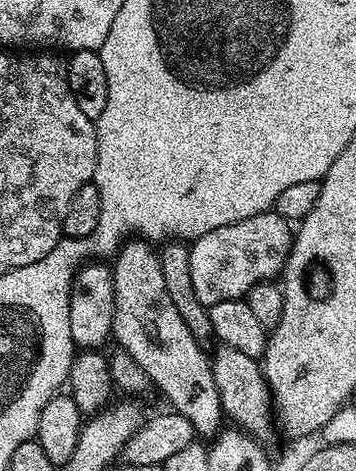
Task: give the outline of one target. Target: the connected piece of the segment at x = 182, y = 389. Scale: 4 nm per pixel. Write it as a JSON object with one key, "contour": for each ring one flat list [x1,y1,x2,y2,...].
{"contour":[[134,236,121,243,111,269,114,284,112,337,118,342,116,345,143,368,150,383,156,389,158,386,162,396,173,405,170,407,175,413,191,420,194,435,212,439,223,426,213,363,210,355,201,351,204,350,202,343,197,342,187,324,183,324,183,316,179,316,175,304,171,304,171,296,167,296,160,253,146,239]]}

